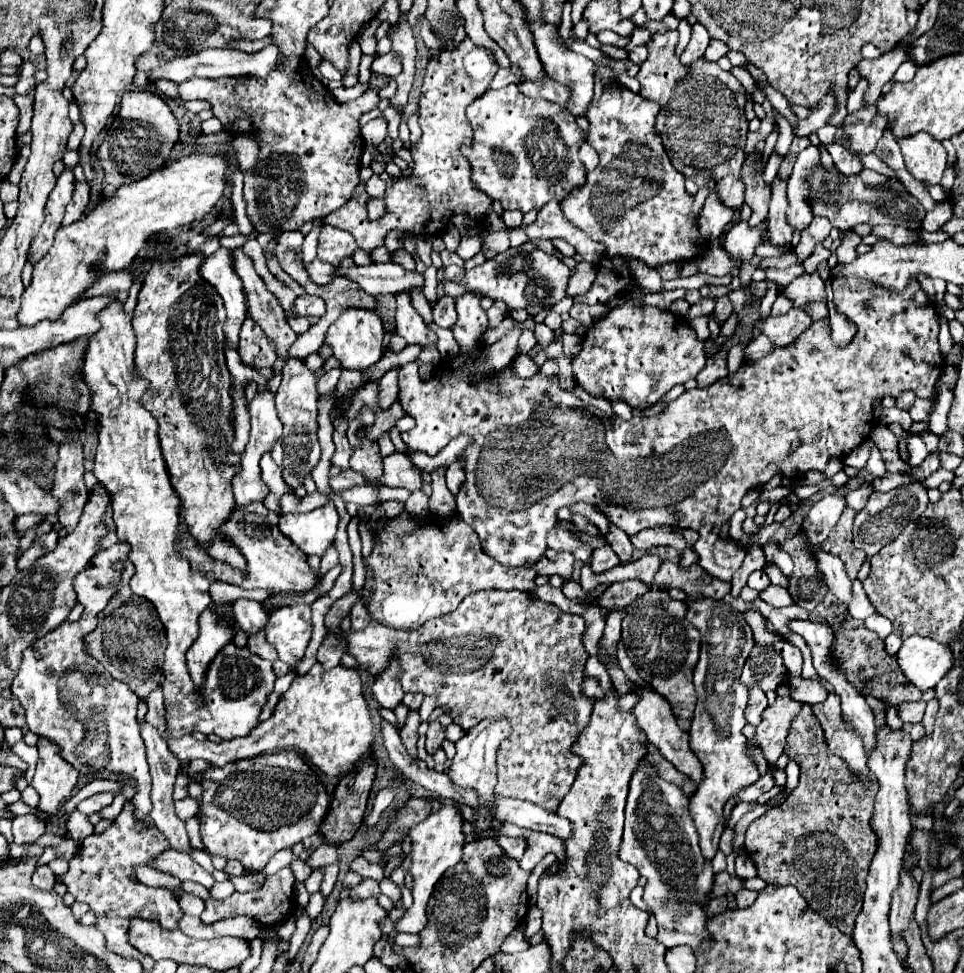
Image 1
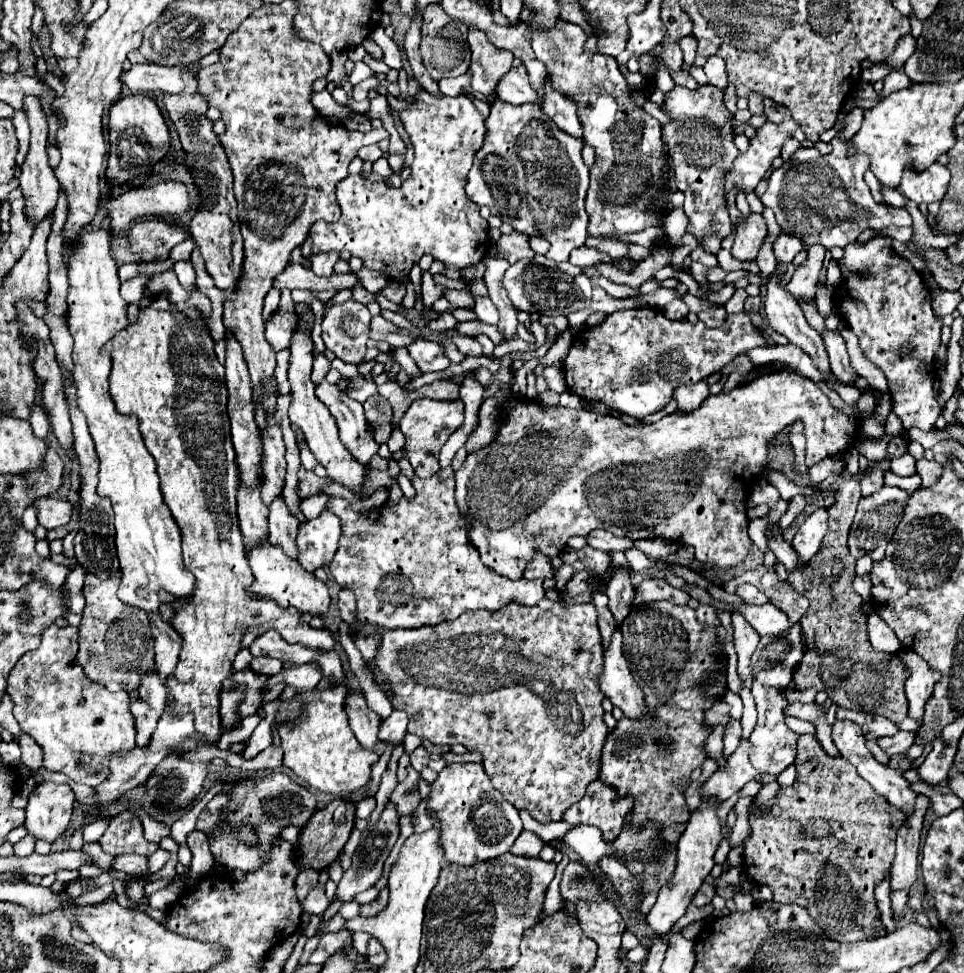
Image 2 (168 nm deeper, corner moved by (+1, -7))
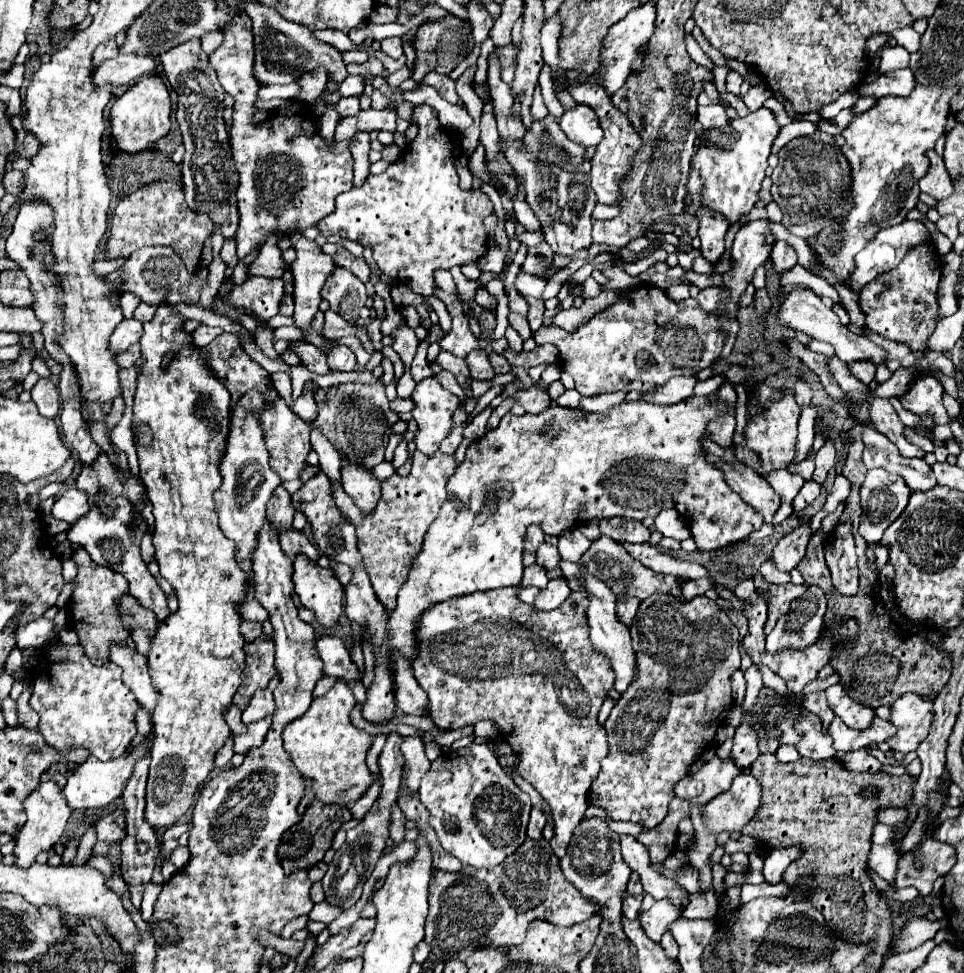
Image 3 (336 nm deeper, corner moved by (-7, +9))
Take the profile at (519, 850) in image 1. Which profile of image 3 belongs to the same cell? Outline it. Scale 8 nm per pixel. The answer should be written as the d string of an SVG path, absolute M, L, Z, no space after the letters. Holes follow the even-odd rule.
M533 808L533 810L531 810L531 820L529 820L529 824L527 824L527 836L529 836L531 840L541 840L541 838L543 838L543 834L541 834L543 828L545 828L545 816L543 816L541 810Z

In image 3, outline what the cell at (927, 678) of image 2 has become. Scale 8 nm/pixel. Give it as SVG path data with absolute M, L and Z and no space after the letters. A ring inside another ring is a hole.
M907 692L891 706L893 714L889 722L897 724L897 734L887 740L891 750L899 750L903 754L917 750L917 746L929 734L933 724L933 700L927 700L921 694Z

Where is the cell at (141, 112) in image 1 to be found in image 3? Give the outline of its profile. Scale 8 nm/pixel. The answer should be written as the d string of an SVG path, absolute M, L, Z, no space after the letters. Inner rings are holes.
M145 76L133 84L123 96L115 98L111 106L111 132L121 152L137 154L151 148L159 138L171 130L171 98L167 86L159 76Z

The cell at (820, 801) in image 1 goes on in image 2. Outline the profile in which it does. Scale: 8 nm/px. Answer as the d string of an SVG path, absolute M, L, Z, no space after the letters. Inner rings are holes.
M809 734L799 738L795 764L795 782L777 792L775 804L765 810L763 816L759 816L759 812L749 816L751 836L745 840L743 852L745 878L755 886L769 886L775 902L807 908L829 940L857 942L885 936L887 928L881 922L873 890L895 858L895 834L907 816L879 796L869 782L861 780L849 760L827 756L821 744Z

